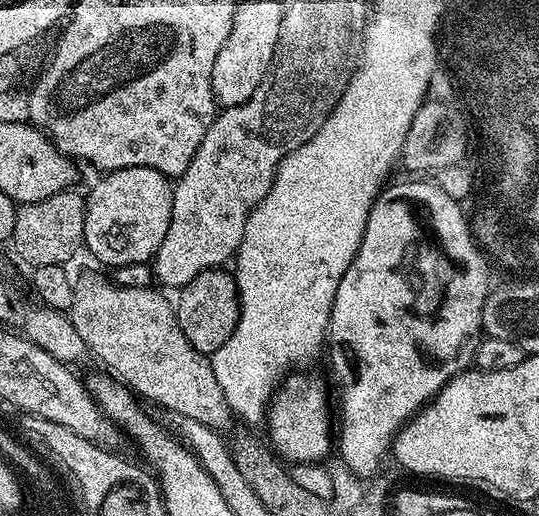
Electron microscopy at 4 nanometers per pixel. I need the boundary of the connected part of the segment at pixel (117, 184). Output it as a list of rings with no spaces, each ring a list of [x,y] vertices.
[[[118,168],[115,172],[108,172],[95,184],[95,189],[90,193],[86,193],[87,213],[85,214],[85,234],[83,242],[86,251],[91,251],[97,259],[103,264],[111,264],[110,266],[118,266],[120,264],[147,264],[154,257],[155,252],[161,246],[161,242],[165,238],[165,230],[169,230],[169,222],[173,214],[173,194],[175,193],[172,181],[161,175],[157,170],[152,168]]]

